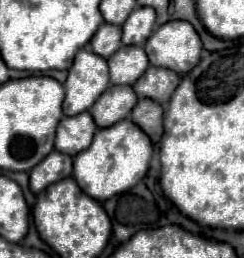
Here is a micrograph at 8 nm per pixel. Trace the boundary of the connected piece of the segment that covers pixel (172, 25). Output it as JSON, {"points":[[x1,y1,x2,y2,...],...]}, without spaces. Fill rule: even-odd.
{"points":[[169,21,161,25,147,39,143,49,151,65,171,69,179,75,187,75,201,59,201,39,187,21]]}

